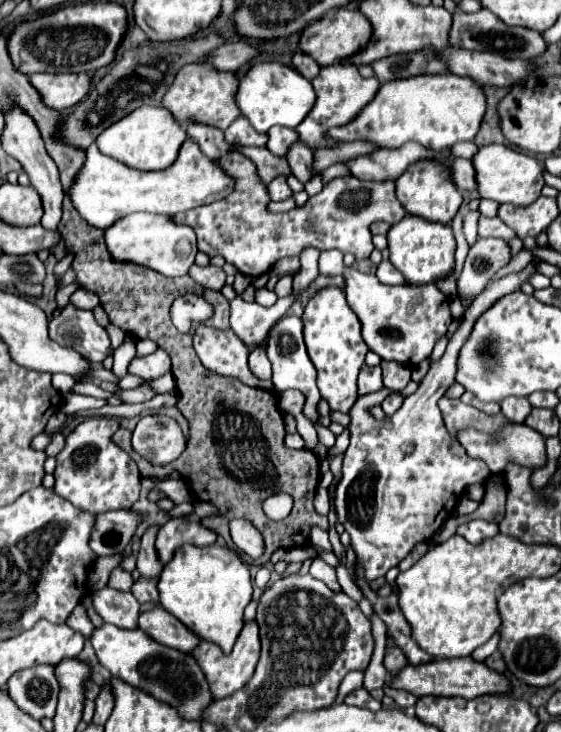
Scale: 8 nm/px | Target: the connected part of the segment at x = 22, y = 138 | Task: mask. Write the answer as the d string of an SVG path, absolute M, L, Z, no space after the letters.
M8 112L4 120L6 120L6 128L2 132L2 148L20 162L29 176L31 185L40 195L44 210L41 225L46 230L56 230L62 218L62 198L64 198L64 190L58 178L58 168L54 160L48 156L48 152L44 152L44 140L40 140L40 132L36 132L36 124L32 124L32 120L24 116L24 112Z

